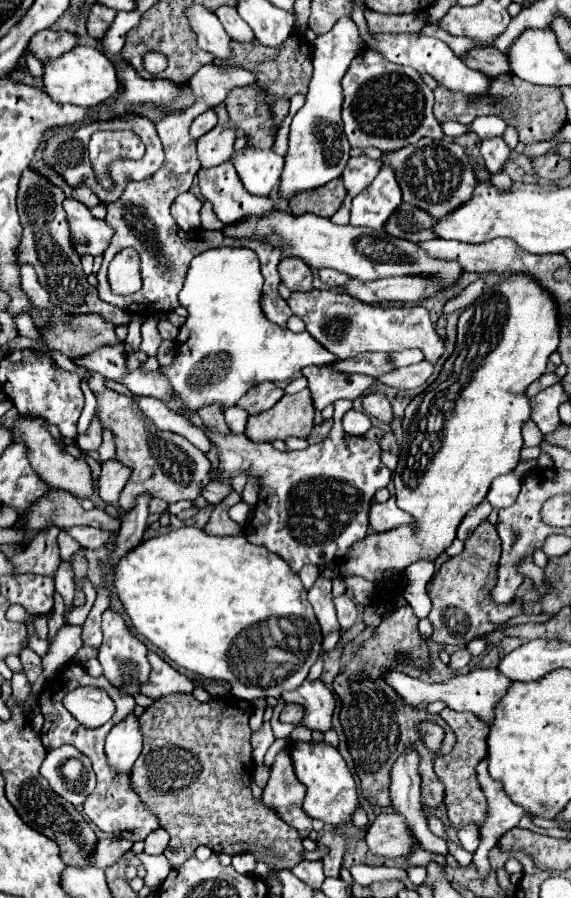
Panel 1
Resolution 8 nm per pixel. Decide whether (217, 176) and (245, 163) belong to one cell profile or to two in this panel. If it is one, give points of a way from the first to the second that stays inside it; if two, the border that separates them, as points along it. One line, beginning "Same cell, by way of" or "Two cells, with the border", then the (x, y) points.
Two cells, with the border (231, 160), (240, 176), (241, 184), (244, 184), (248, 193), (251, 193), (253, 196), (269, 197)

